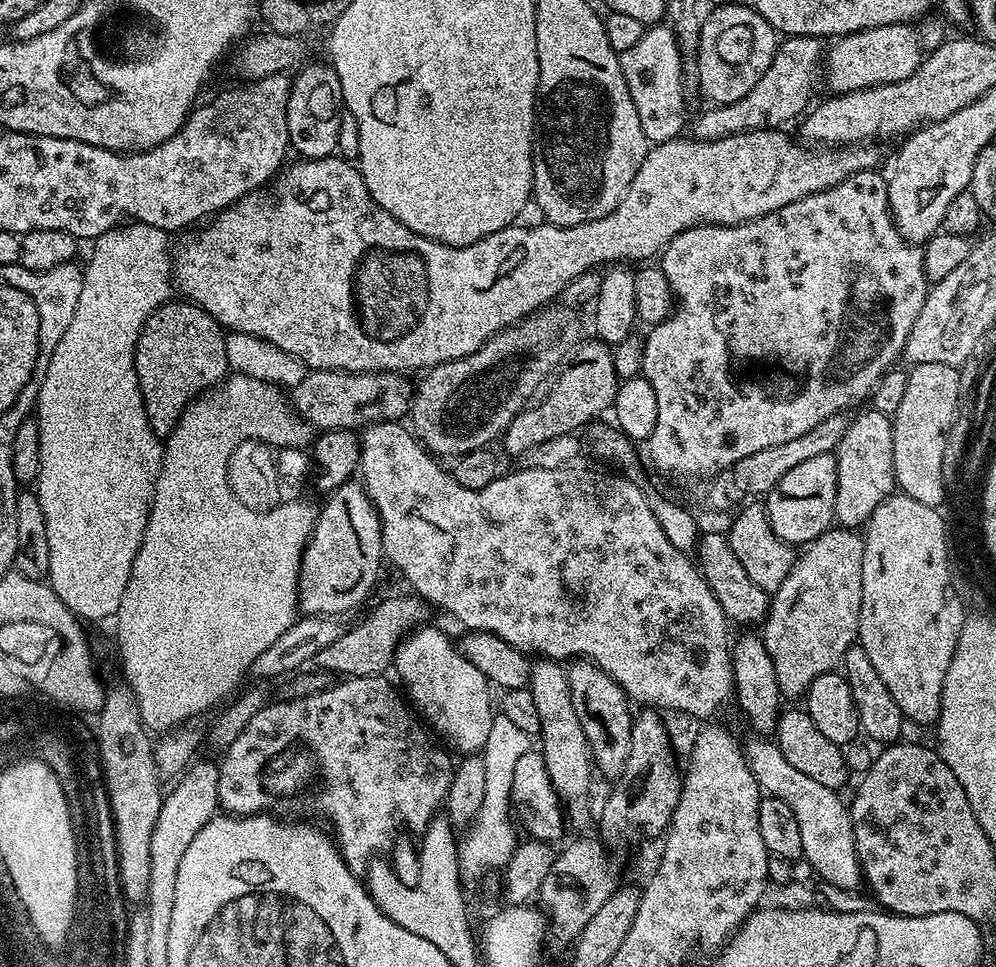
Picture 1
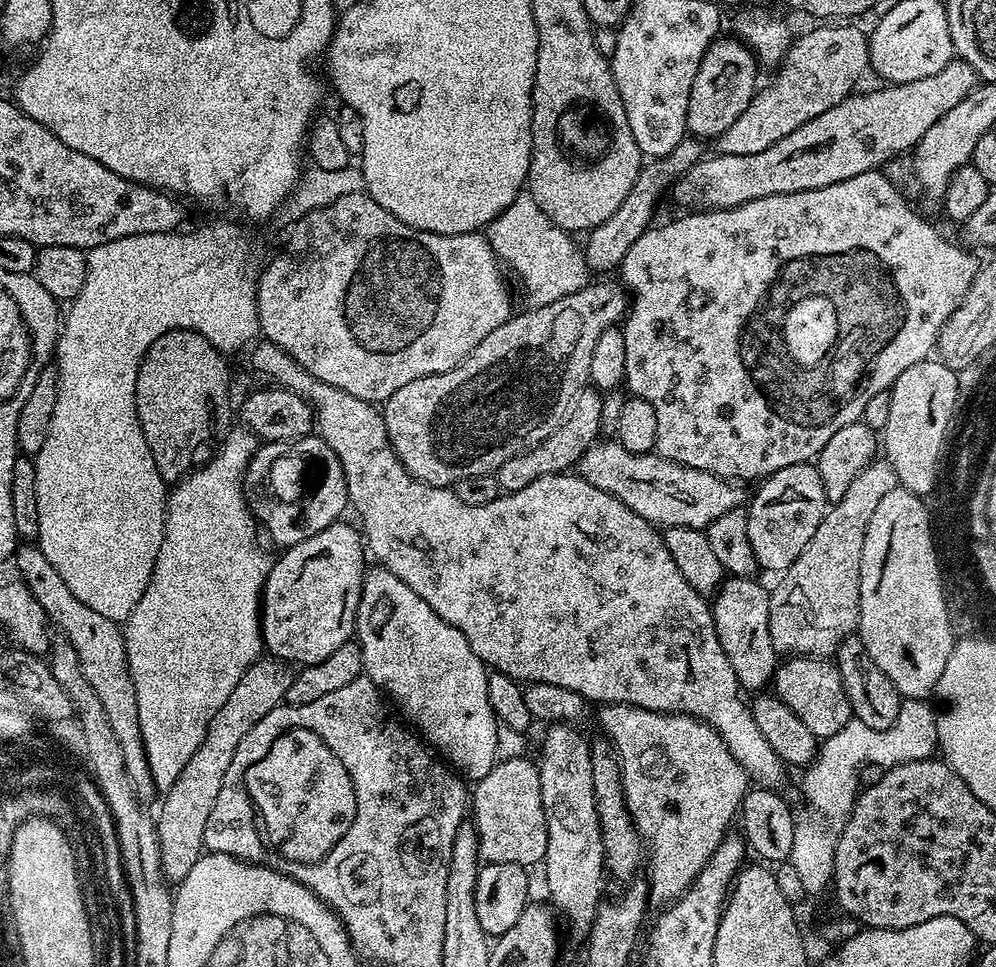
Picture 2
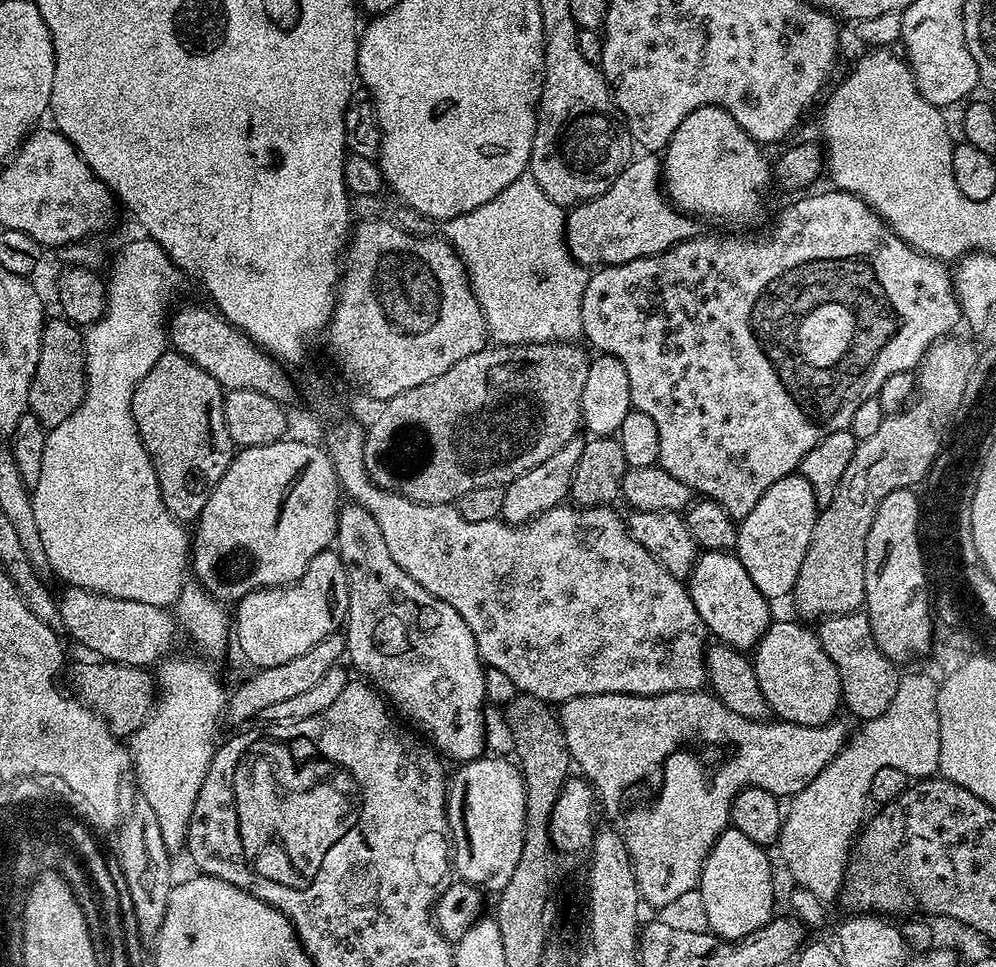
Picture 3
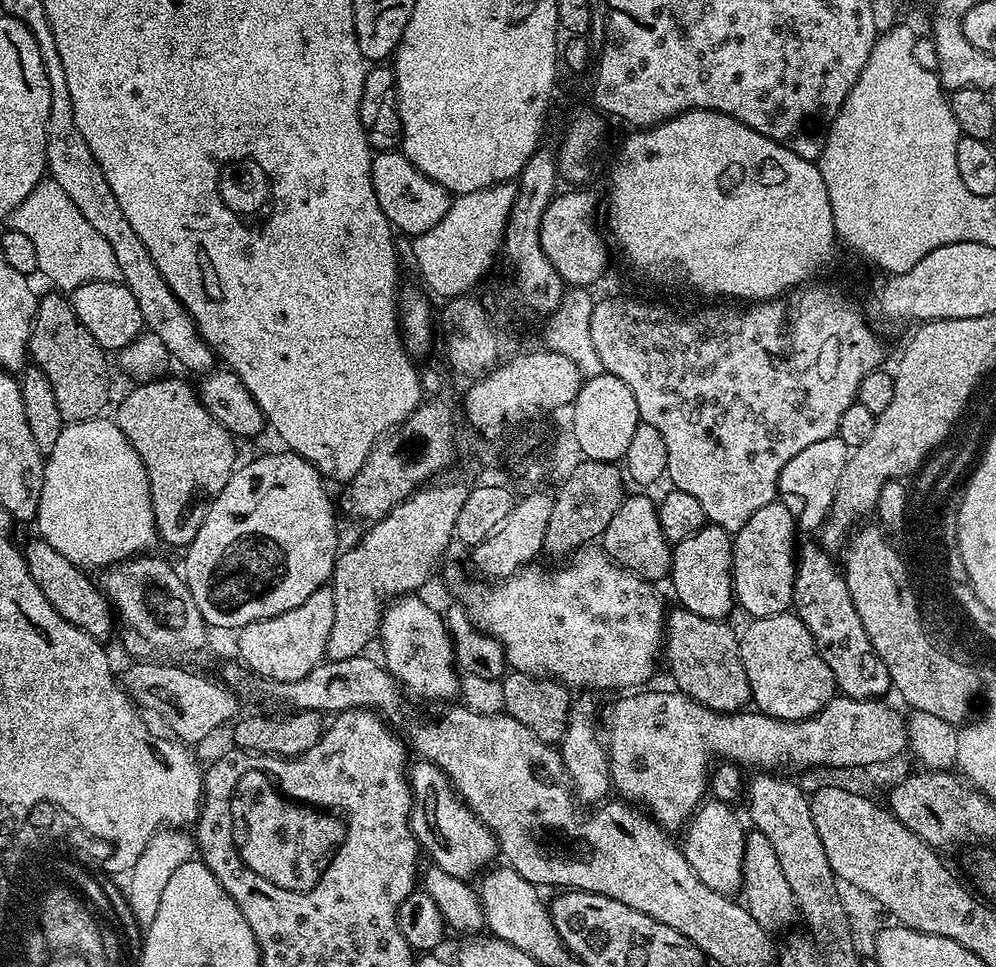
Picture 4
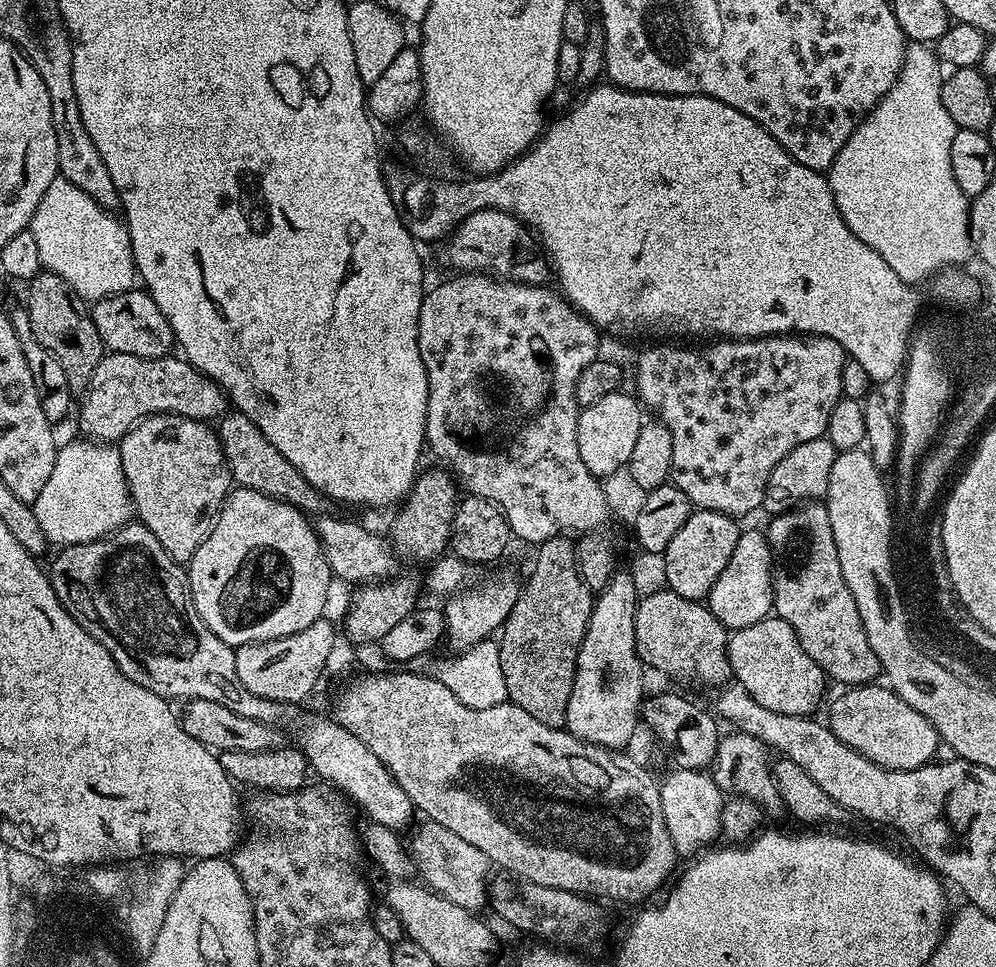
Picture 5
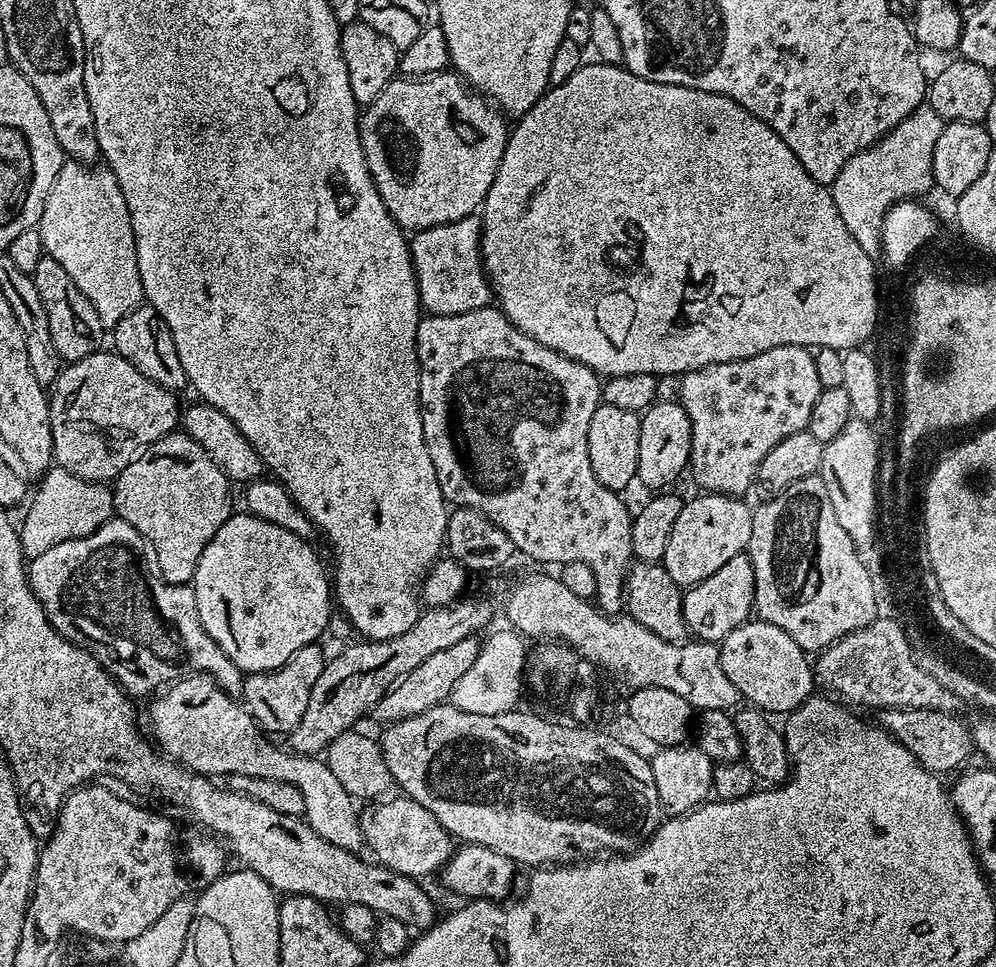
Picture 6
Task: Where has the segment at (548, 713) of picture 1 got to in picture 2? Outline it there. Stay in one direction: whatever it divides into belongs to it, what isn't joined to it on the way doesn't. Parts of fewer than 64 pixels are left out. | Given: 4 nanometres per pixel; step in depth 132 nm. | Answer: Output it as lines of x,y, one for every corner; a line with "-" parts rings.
556,722
544,736
544,753
538,759
540,770
540,793
544,817
548,827
546,854
542,861
544,880
548,883
548,892
552,895
551,903
561,917
568,919
572,932
580,938
587,937
592,929
592,920
596,910
602,903
606,869
604,866
604,847
602,846
602,830
598,822
598,806
594,802
594,781
592,777
592,749
589,741
584,741
582,733
568,722

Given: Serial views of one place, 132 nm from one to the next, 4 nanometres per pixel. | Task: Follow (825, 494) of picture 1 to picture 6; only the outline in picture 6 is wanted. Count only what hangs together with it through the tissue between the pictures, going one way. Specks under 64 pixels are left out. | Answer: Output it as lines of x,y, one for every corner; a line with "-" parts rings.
747,554
730,558
722,570
714,570
710,578
693,584
683,593
684,627
700,642
719,642
738,626
747,624
754,612
756,591
754,590
754,566

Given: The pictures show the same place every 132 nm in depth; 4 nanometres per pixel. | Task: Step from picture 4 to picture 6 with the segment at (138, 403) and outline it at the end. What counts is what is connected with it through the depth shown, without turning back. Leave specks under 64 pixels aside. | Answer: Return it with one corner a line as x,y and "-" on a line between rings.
183,430
171,432
168,436
158,438
143,449
137,460
132,460
116,476
112,488
112,506
115,515
130,522
138,534
147,540
151,555
154,557
158,575
168,584
188,584
196,573
198,558
202,550
218,534
218,530
233,515
234,508
228,505
228,487
230,481
224,471
190,438

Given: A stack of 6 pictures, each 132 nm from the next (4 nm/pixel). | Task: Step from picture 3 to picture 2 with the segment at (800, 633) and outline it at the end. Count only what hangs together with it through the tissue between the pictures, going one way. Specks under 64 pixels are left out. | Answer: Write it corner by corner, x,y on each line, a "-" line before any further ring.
794,656
784,661
777,667
774,677
775,695
798,718
810,734
818,738
825,738
838,733
842,726
846,726
848,720
853,719
852,707
848,701
848,695
844,689
844,683
835,663
828,658
817,658
815,656

